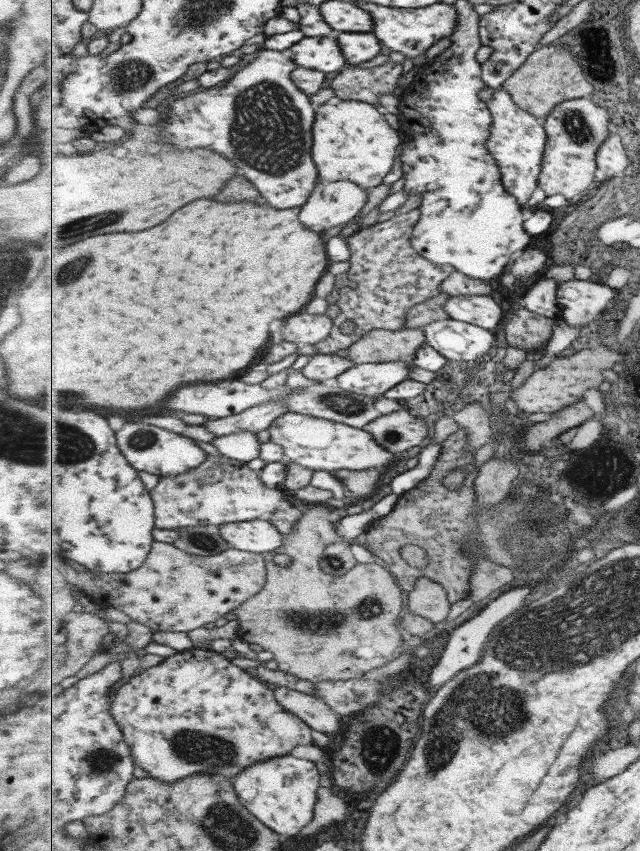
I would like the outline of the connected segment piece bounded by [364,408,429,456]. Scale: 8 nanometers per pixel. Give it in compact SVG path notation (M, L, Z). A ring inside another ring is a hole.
M403 408L389 414L381 415L364 428L373 438L389 452L404 455L404 451L420 445L423 438L429 436L429 428L424 425L419 415L411 416Z

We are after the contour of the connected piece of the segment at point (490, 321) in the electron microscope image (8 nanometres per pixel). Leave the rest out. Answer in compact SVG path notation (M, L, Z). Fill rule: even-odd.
M487 295L451 297L445 311L451 319L476 324L490 331L503 318L501 306Z

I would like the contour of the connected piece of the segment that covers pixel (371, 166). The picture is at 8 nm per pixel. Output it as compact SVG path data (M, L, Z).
M333 99L315 109L312 154L320 172L318 182L349 180L368 190L383 184L395 167L397 148L401 146L399 131L387 122L385 111L357 99Z

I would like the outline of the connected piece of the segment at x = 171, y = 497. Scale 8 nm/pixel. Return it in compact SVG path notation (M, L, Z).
M209 455L207 460L176 477L163 477L152 491L156 506L156 527L161 530L177 529L186 526L215 525L220 526L232 522L252 521L267 518L277 509L287 506L283 495L283 487L271 488L260 477L260 471L251 470L247 463L219 455Z

